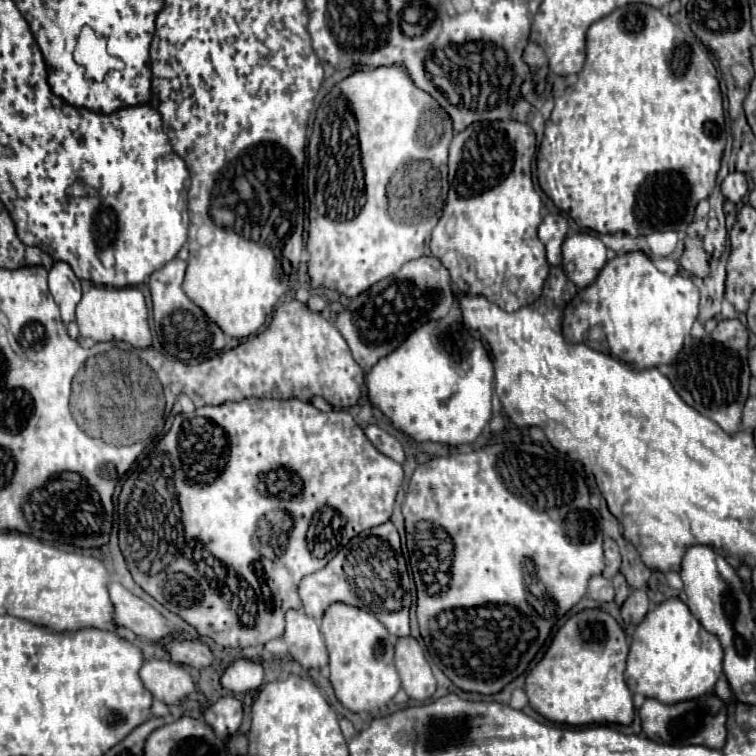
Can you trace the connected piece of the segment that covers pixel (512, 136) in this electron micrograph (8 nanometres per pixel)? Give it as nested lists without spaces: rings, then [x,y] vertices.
[[[513,119],[481,121],[457,133],[449,147],[449,195],[431,239],[431,255],[449,271],[455,289],[469,295],[485,295],[509,313],[537,301],[549,275],[545,247],[537,237],[541,197],[535,193],[531,181],[531,161],[535,151],[533,129]]]

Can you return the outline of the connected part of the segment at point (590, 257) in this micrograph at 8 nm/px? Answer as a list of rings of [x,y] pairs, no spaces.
[[[575,233],[563,245],[565,275],[577,287],[589,287],[607,263],[607,249],[603,241],[589,233]]]

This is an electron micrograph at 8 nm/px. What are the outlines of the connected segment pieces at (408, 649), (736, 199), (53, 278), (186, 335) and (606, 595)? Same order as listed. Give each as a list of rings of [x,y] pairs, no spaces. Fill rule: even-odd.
[[[399,637],[395,643],[395,667],[401,677],[401,687],[411,699],[425,701],[435,693],[435,677],[423,655],[423,649],[413,637]]]
[[[739,171],[729,173],[729,175],[725,177],[725,181],[721,183],[721,191],[723,191],[725,199],[729,199],[729,201],[733,201],[733,203],[741,203],[743,197],[747,195],[747,191],[749,191],[747,177],[745,177],[743,173],[739,173]]]
[[[57,261],[49,271],[49,289],[61,309],[63,323],[75,321],[75,307],[81,301],[81,283],[69,265]]]
[[[181,259],[169,261],[163,269],[151,275],[149,289],[153,299],[153,319],[155,319],[155,331],[163,345],[163,349],[183,361],[189,361],[191,357],[199,357],[205,351],[221,351],[225,347],[225,335],[223,331],[185,295],[183,291],[183,277],[185,277],[187,263]]]
[[[601,575],[593,577],[589,581],[589,597],[599,601],[599,603],[605,603],[605,601],[613,601],[615,593],[613,593],[613,583]]]

